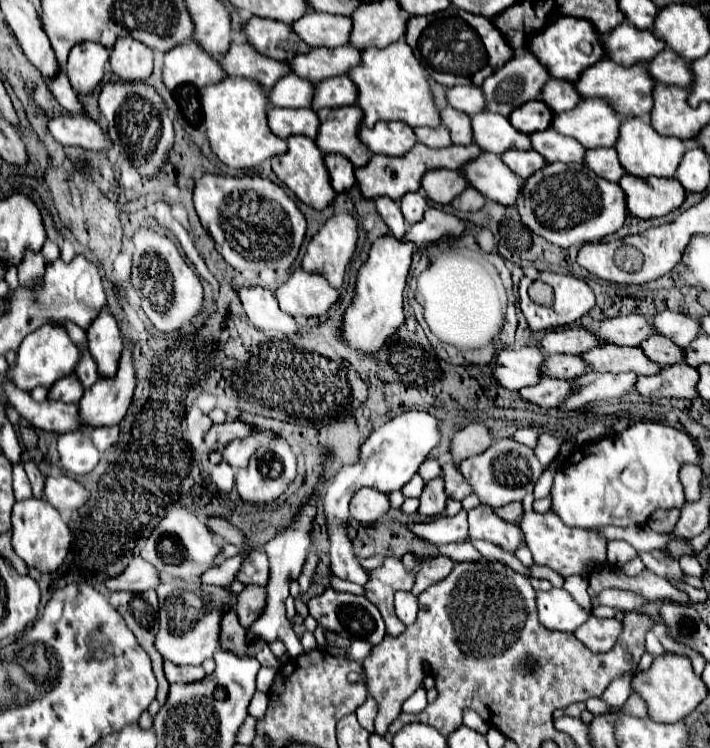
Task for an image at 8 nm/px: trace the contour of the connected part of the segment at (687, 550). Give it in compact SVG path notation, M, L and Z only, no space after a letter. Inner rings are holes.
M675 538L675 540L669 542L667 552L669 552L673 558L679 558L681 554L693 554L693 548L687 544L685 538Z

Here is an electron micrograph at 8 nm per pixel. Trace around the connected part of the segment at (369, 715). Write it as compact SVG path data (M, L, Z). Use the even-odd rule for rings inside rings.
M370 695L367 696L365 704L363 704L363 706L359 706L359 710L357 710L357 720L359 720L359 724L361 724L365 730L373 732L373 720L375 720L375 700L373 700Z

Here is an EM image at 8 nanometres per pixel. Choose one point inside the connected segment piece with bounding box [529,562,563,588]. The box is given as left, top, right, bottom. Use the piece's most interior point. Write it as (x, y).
(535, 571)

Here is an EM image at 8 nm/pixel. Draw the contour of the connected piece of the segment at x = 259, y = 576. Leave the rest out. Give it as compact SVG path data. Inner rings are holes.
M253 550L245 556L241 570L235 574L235 580L243 582L245 586L255 584L255 586L265 586L267 584L267 574L269 574L269 562L267 554L263 550Z

